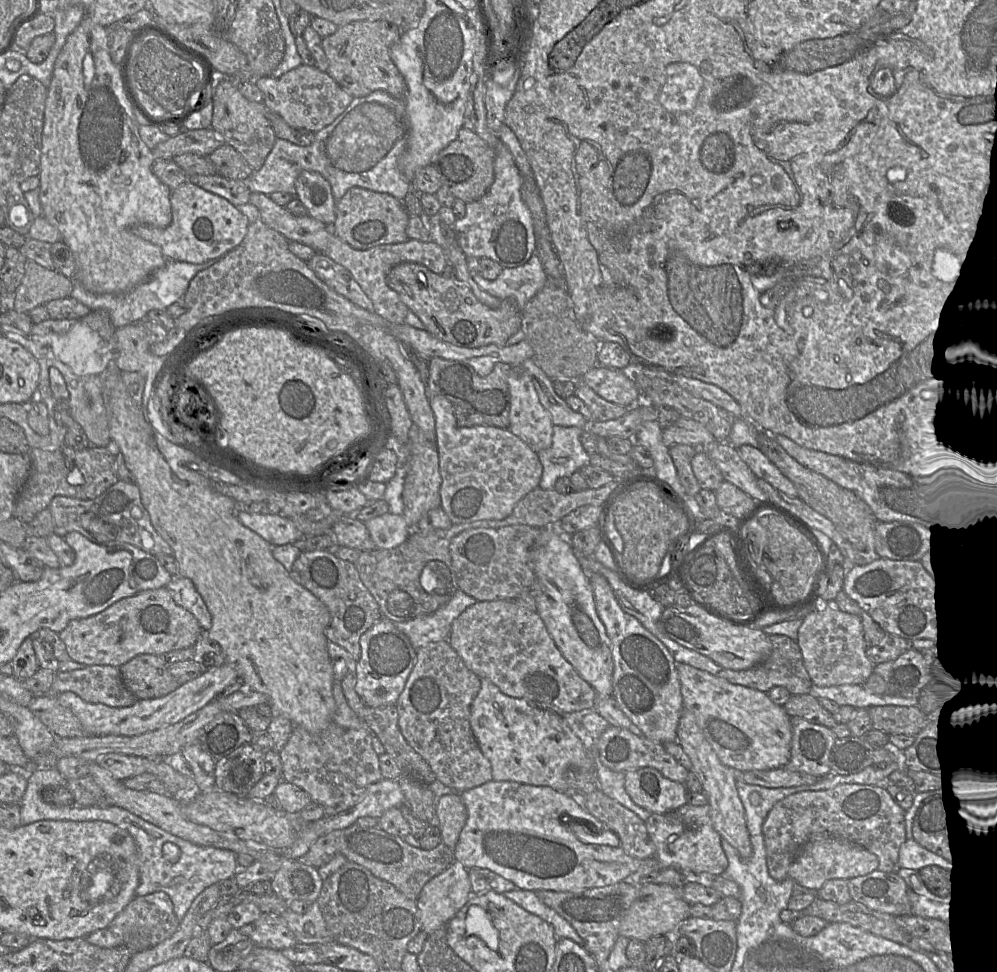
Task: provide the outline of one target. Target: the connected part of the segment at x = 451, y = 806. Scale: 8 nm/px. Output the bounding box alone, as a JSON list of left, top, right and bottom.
[436,794,468,849]

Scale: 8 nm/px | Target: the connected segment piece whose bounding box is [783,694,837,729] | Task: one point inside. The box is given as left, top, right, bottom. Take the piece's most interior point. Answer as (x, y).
(805, 706)

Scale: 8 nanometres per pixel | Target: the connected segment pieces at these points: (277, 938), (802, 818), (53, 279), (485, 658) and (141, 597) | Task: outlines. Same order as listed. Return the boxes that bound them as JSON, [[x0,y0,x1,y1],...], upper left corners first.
[[238,913,297,951],[762,784,906,881],[5,260,73,313],[449,600,597,714],[59,586,206,668]]

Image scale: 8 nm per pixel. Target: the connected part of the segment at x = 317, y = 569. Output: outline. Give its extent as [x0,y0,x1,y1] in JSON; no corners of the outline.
[291,551,383,662]

